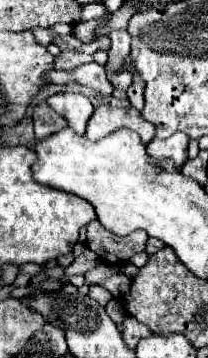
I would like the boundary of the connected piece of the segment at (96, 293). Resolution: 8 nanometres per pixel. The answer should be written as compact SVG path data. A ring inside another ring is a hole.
M92 285L90 291L88 291L88 295L90 295L92 299L96 299L100 305L106 305L106 303L112 299L112 293L106 291L106 289L100 287L100 285Z

